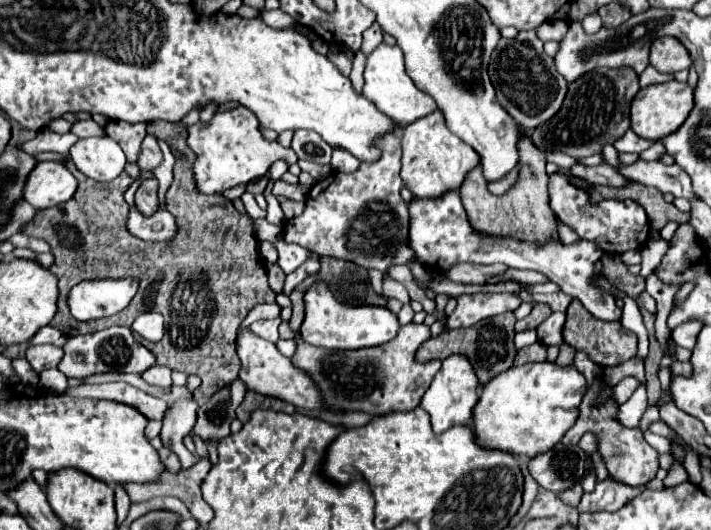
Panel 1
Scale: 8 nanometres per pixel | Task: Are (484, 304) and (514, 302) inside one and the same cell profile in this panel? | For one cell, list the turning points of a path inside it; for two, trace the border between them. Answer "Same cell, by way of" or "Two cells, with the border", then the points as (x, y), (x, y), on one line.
Same cell, by way of (499, 302)

